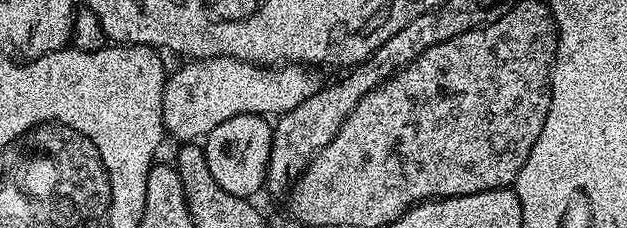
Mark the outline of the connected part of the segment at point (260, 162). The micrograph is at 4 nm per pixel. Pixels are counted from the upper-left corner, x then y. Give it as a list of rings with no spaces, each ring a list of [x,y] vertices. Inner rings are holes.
[[[241,114],[218,124],[204,140],[203,150],[208,168],[220,188],[234,196],[249,199],[262,190],[266,181],[268,160],[271,156],[273,127],[263,116]]]

